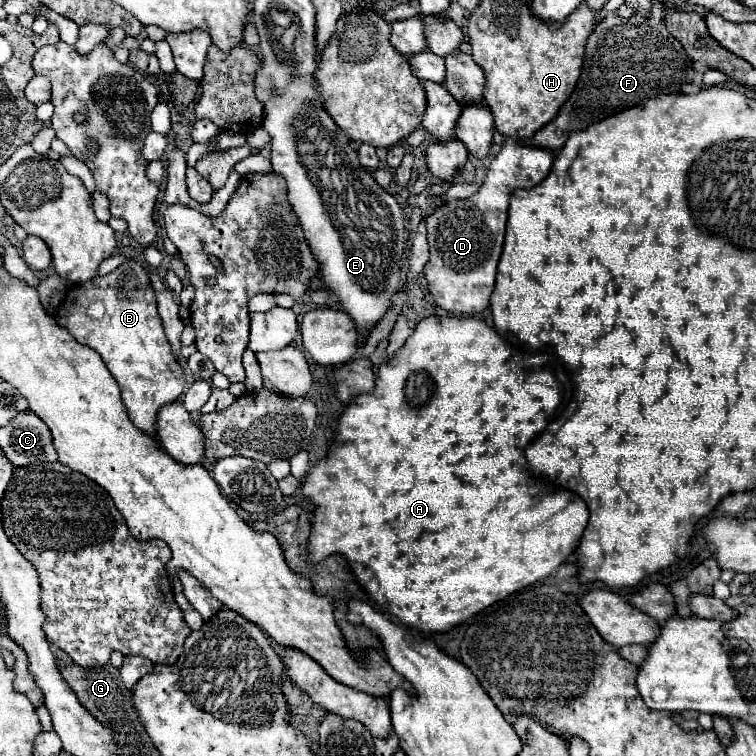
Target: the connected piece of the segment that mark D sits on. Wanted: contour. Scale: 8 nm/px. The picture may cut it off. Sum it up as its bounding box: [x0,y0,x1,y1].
[423,139,553,315]

